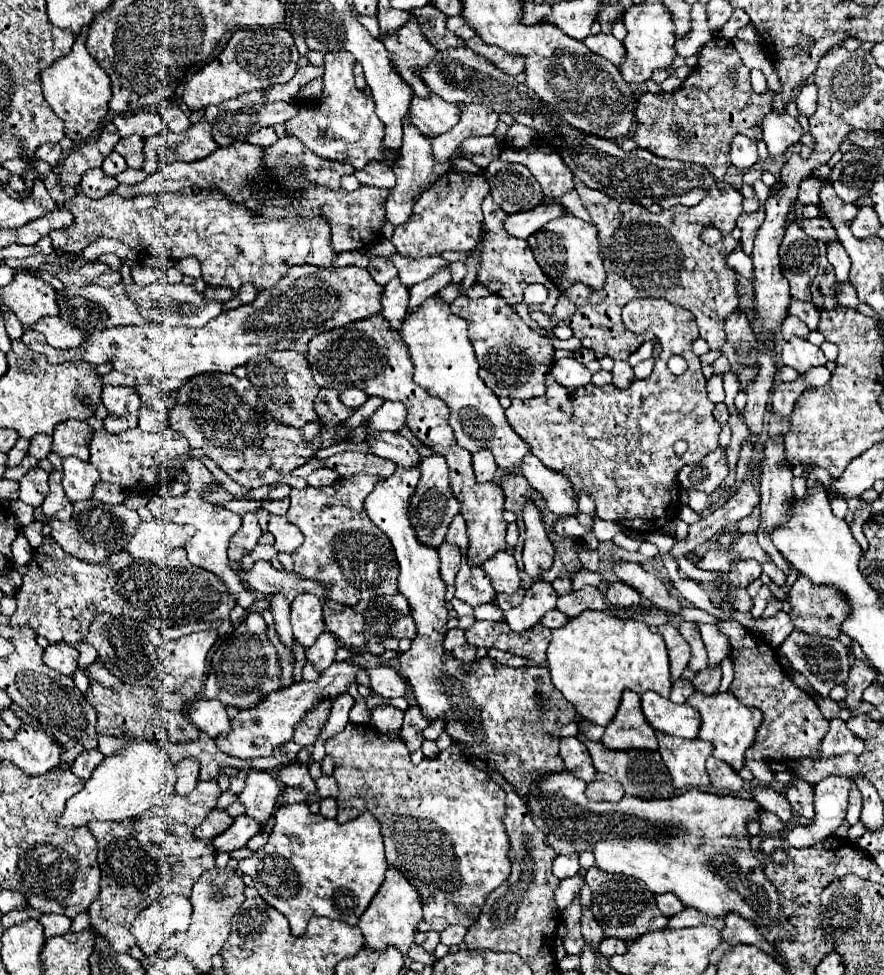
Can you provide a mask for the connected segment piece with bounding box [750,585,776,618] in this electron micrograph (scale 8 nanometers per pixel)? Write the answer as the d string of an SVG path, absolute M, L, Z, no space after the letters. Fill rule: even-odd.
M762 585L756 597L753 599L753 607L751 609L751 614L755 618L759 618L762 616L765 607L771 599L776 599L768 586Z

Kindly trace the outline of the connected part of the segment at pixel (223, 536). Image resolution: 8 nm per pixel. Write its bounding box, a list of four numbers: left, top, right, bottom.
[157,491,253,609]

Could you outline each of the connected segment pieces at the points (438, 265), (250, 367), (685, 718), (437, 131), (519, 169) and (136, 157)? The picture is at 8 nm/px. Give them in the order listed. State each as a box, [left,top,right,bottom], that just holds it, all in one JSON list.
[[391,255,449,287],[247,351,319,429],[641,691,701,739],[409,93,457,137],[483,159,543,215],[115,135,145,169]]

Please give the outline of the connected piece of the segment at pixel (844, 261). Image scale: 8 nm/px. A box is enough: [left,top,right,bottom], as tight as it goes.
[827,241,851,281]

